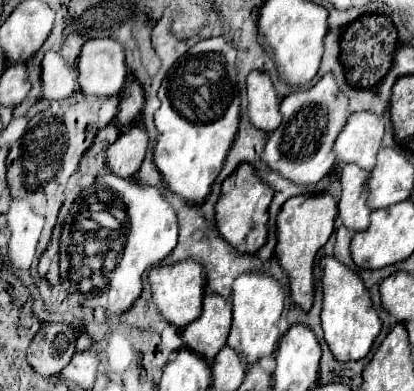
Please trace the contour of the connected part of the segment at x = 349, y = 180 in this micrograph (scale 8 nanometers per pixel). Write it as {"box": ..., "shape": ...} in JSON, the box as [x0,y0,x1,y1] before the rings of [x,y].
{"box":[338,165,372,231],"shape":[[[344,165],[340,173],[342,195],[338,201],[338,217],[344,227],[352,231],[366,231],[366,227],[370,225],[372,209],[366,205],[368,175],[368,171],[362,171],[354,165]]]}

